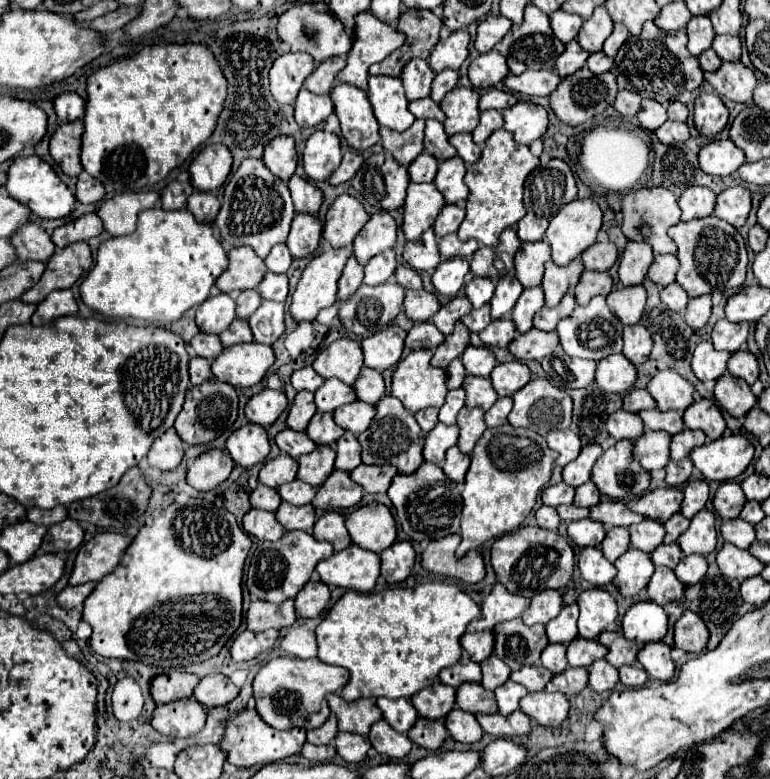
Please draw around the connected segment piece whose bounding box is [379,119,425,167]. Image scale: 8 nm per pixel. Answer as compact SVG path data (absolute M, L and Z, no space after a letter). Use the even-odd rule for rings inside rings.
M417 119L407 131L395 133L387 127L381 127L381 139L383 139L383 149L387 149L401 165L409 165L421 151L423 151L423 129L425 121Z

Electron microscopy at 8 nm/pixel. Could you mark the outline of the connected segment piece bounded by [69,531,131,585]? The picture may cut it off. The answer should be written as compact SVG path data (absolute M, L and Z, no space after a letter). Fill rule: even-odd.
M111 531L97 533L93 539L89 539L79 547L69 583L81 585L87 581L103 579L107 573L111 573L117 567L129 543L131 539L119 533L111 533Z

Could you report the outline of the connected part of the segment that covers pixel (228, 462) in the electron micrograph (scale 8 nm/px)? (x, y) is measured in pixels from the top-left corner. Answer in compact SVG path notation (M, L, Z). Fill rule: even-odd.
M209 449L201 453L187 471L187 483L199 491L209 491L223 483L233 469L233 459L225 449Z

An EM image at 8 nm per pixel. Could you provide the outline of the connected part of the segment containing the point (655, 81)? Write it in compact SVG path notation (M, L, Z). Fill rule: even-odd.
M653 21L643 25L641 35L629 37L623 47L615 55L615 67L619 89L635 91L641 97L655 99L661 105L669 105L675 101L683 91L695 91L703 81L703 71L699 67L697 57L687 51L687 33L679 29L675 33L665 33L655 27Z

